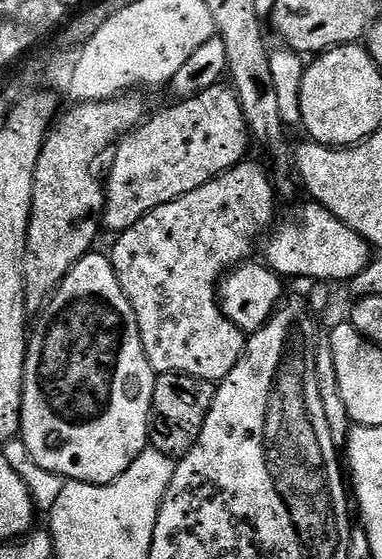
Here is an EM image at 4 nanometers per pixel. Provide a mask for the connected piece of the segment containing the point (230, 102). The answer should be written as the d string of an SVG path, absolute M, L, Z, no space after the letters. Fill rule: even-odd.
M231 85L211 86L206 88L206 92L175 104L177 106L168 106L157 114L155 111L116 143L111 155L113 158L112 167L108 170L108 182L106 178L102 222L107 229L109 226L113 232L129 230L138 224L138 220L142 220L142 216L154 212L154 208L170 204L186 196L186 192L194 192L194 188L202 188L202 184L227 174L249 157L250 131L242 116L242 104L238 104L238 96L232 91Z

